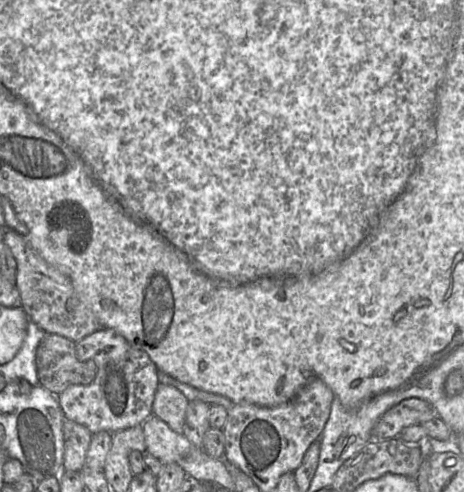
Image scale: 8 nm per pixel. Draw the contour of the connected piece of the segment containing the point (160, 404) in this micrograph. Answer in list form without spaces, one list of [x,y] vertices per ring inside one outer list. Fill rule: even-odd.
[[[159,384],[153,401],[153,414],[174,432],[183,434],[187,398],[175,387]]]

